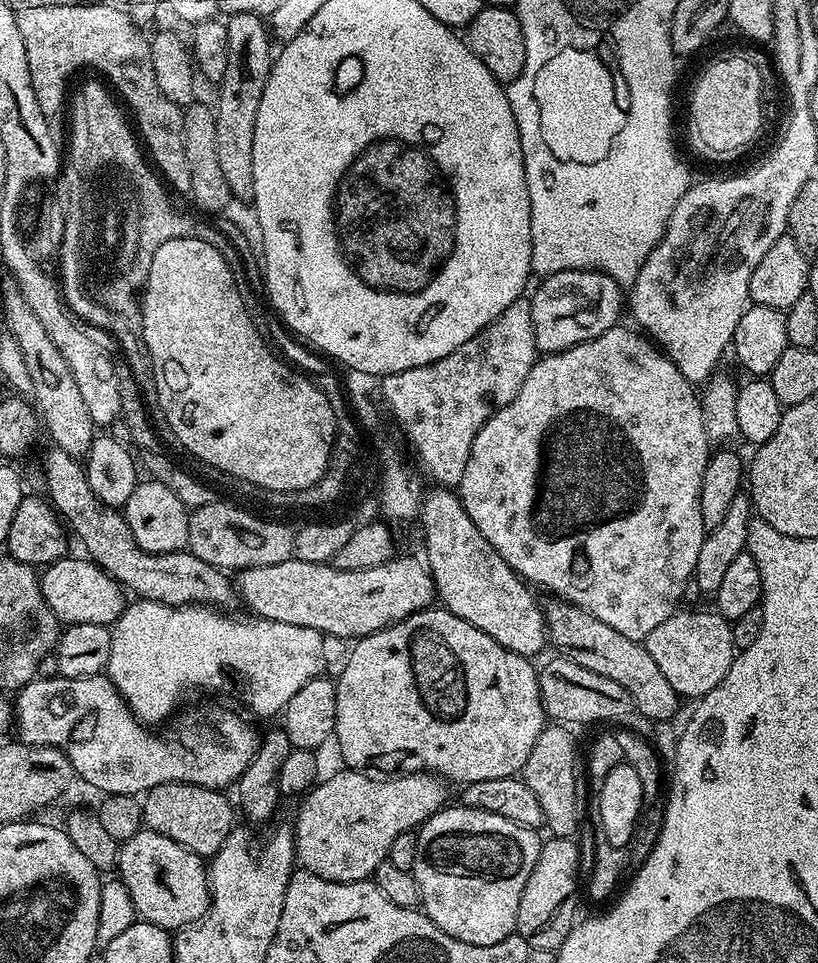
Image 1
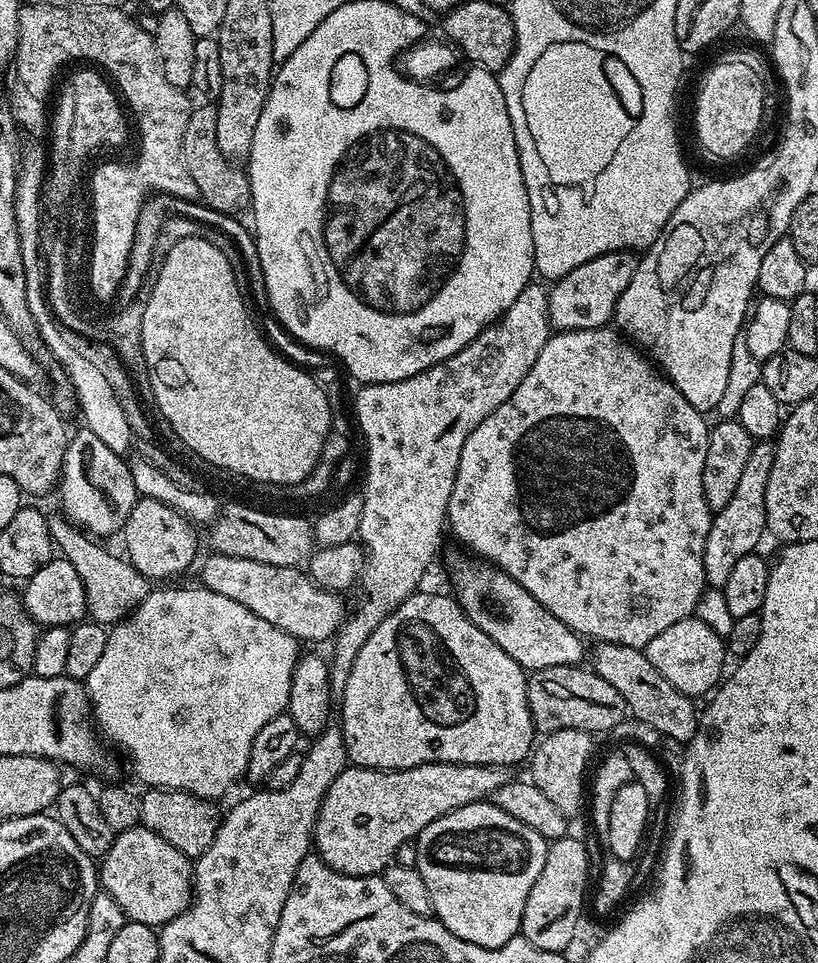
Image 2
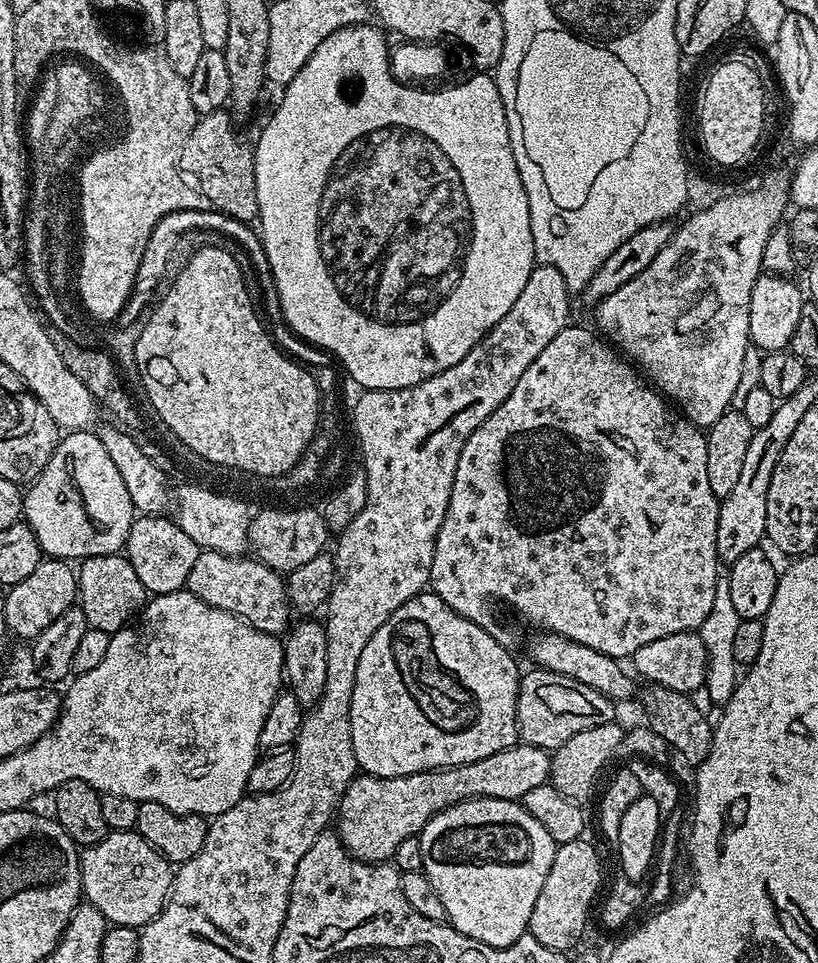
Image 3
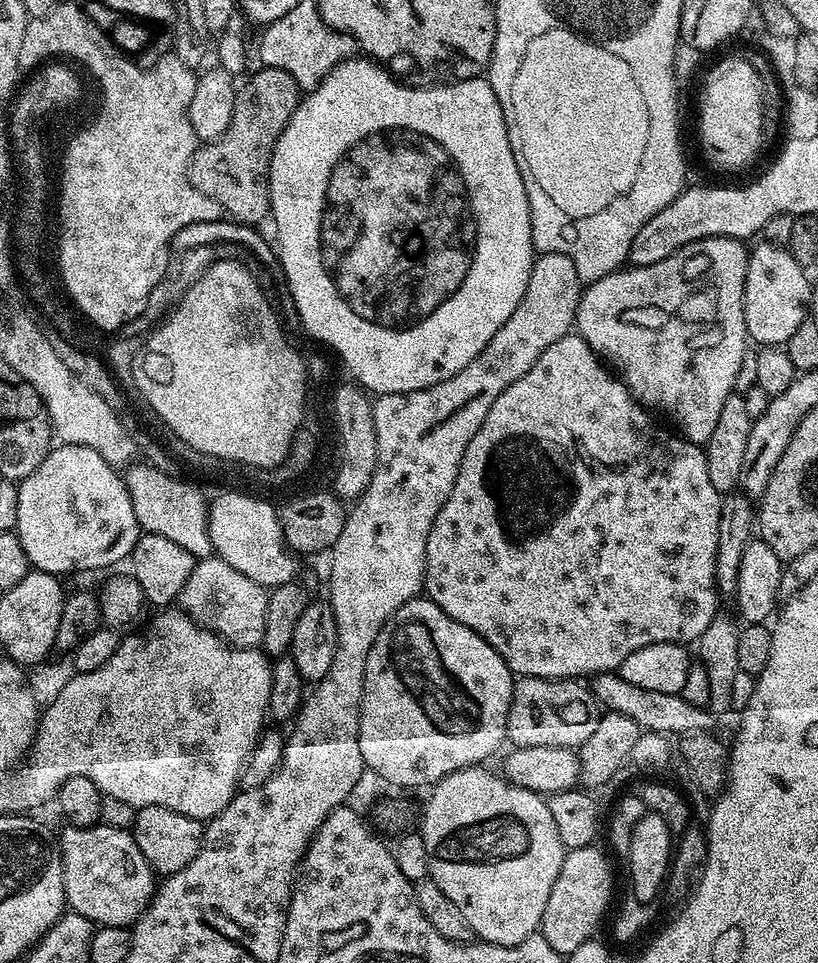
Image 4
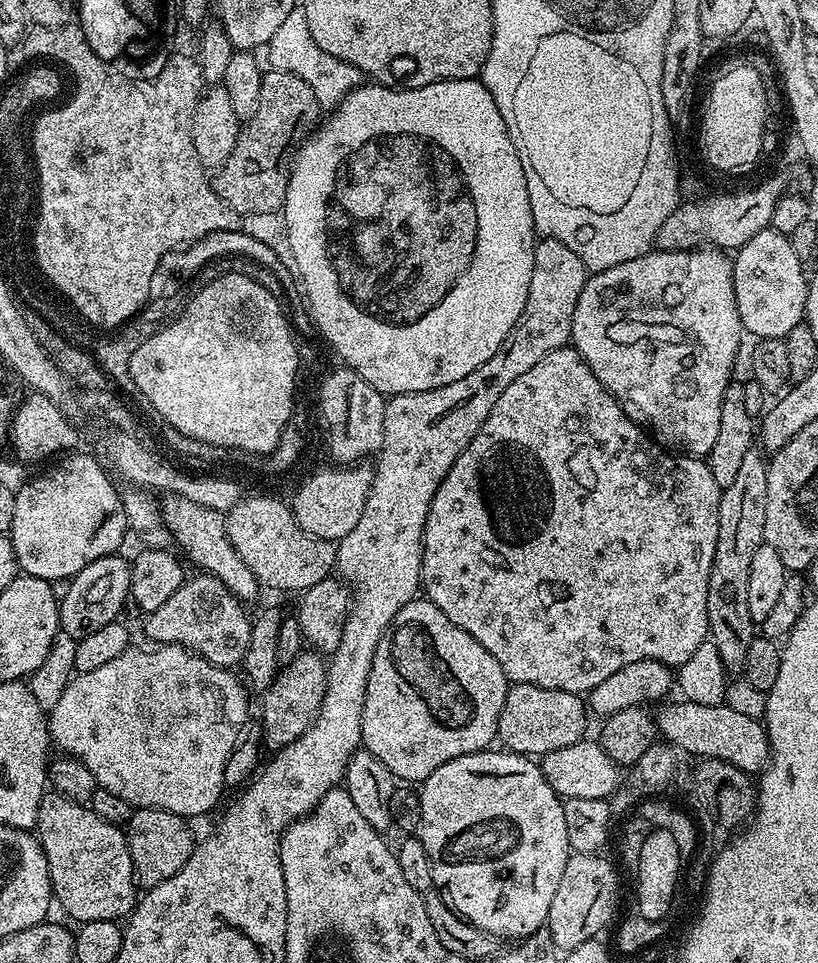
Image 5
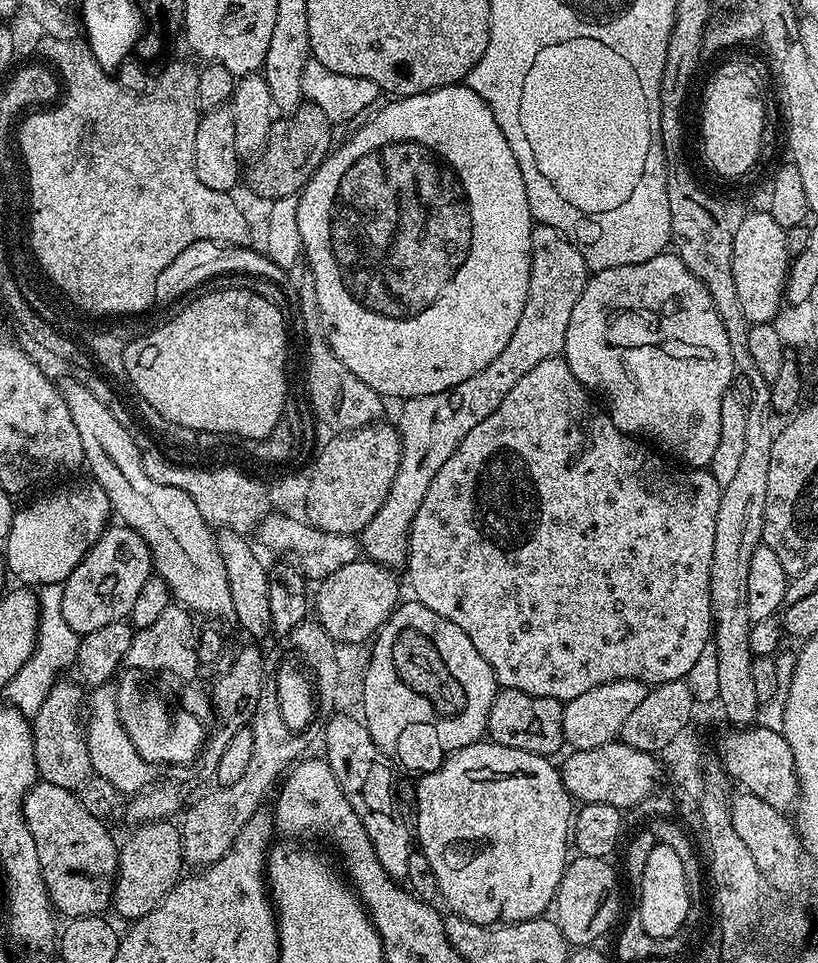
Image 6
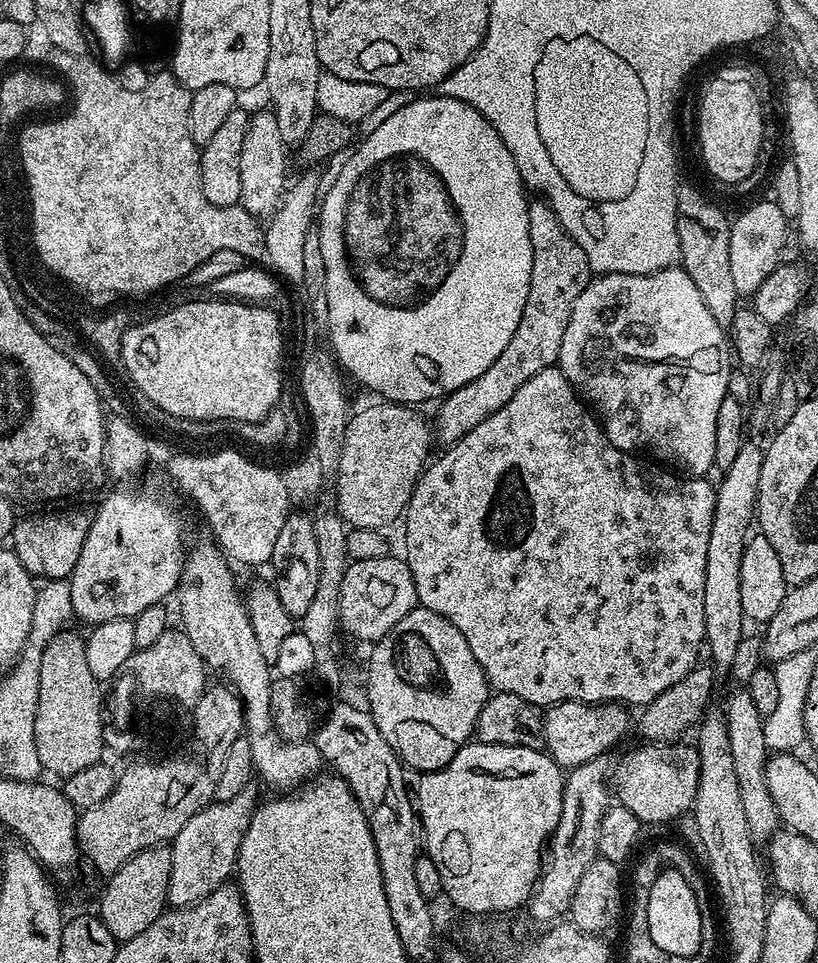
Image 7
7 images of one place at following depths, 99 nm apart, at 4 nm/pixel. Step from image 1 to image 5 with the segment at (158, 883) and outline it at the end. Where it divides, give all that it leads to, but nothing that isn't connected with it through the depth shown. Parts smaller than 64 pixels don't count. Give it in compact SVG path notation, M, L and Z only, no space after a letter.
M48 794L40 803L34 832L46 854L55 903L64 907L66 915L73 916L76 922L86 920L120 922L135 908L138 899L138 891L136 892L138 881L130 858L128 837L121 825L98 818L98 814L94 814L91 807L82 805L77 800L68 800L59 794Z

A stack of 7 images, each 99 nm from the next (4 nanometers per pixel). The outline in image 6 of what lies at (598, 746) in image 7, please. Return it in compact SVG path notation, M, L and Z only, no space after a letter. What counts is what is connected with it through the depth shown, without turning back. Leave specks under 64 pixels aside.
M622 678L614 682L606 682L602 686L594 686L594 690L586 690L586 694L578 694L578 698L564 704L562 714L562 730L564 743L569 749L581 752L594 750L594 746L613 743L619 737L626 718L646 698L649 685L643 680Z

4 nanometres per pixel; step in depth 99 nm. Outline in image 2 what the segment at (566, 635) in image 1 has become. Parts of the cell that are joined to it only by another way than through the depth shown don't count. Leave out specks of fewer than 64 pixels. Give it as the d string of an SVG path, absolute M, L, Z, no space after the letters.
M606 642L597 643L595 648L596 660L592 664L593 671L605 678L606 682L610 682L610 686L614 686L614 690L618 690L618 694L622 694L622 698L628 704L628 712L631 717L633 715L648 727L656 730L661 737L670 737L682 743L691 740L699 724L698 708L694 706L695 701L676 690L674 686L670 686L670 682L666 682L666 678L662 678L662 674L658 674L658 670L654 670L654 666L650 666L650 660L646 658L643 649Z

